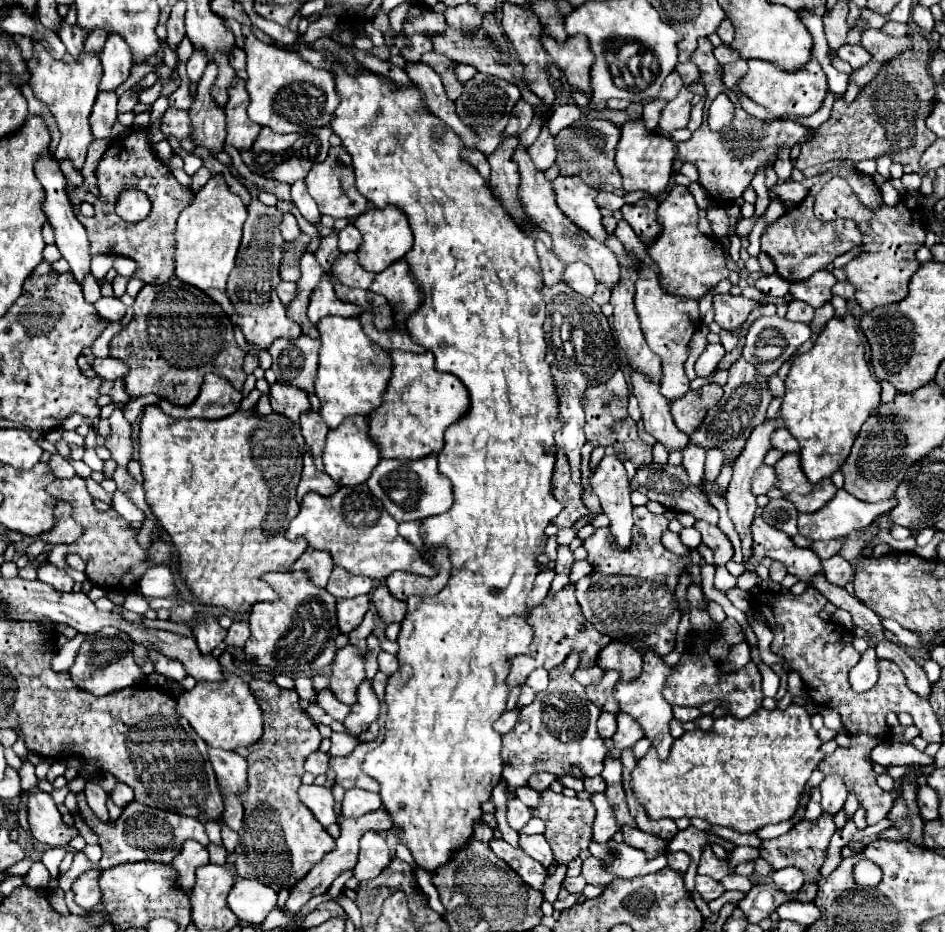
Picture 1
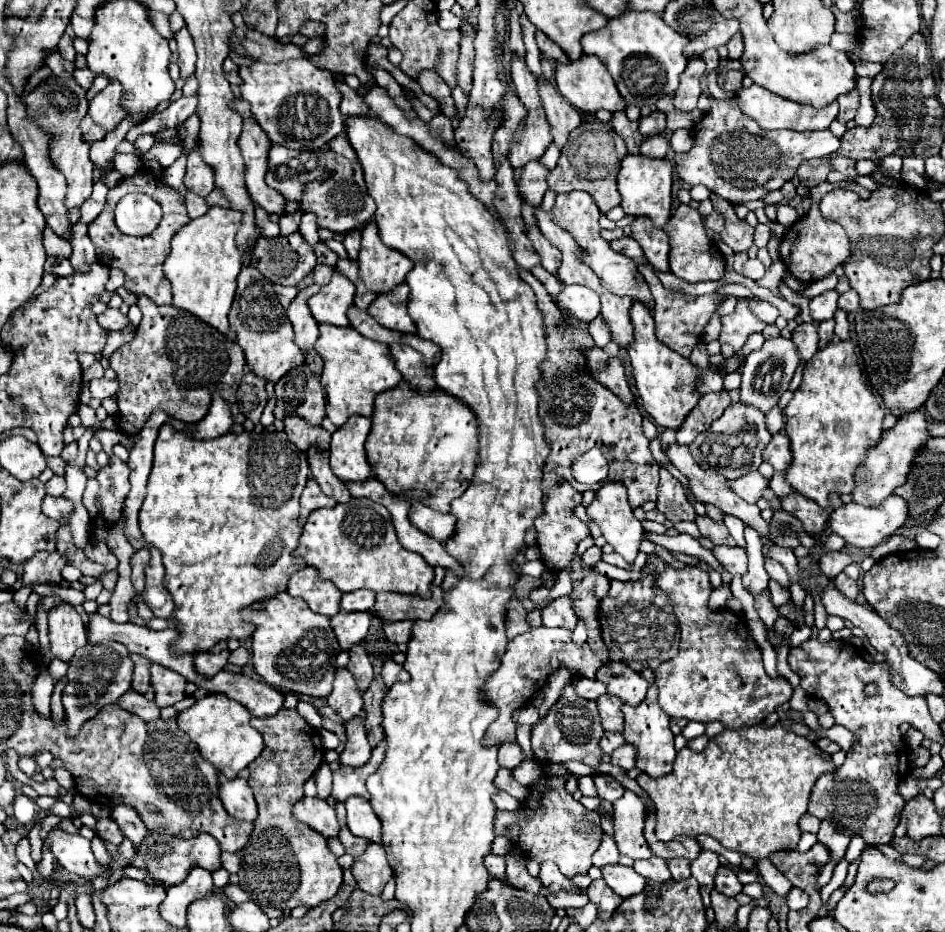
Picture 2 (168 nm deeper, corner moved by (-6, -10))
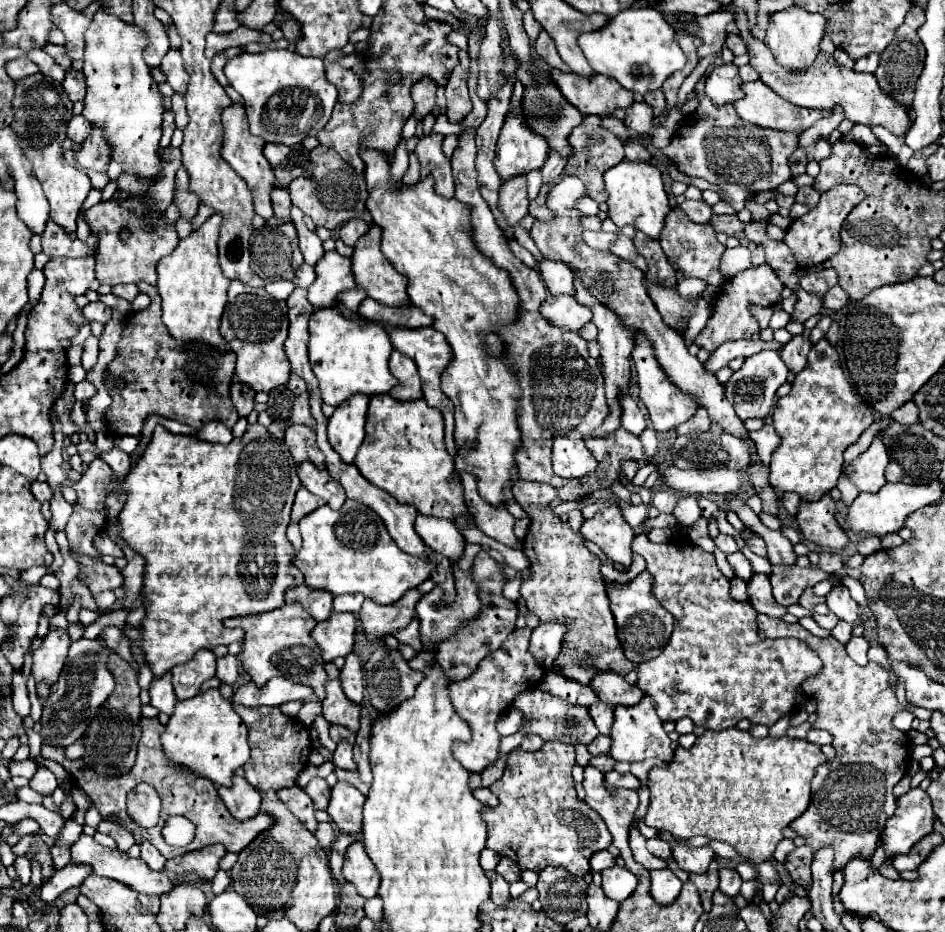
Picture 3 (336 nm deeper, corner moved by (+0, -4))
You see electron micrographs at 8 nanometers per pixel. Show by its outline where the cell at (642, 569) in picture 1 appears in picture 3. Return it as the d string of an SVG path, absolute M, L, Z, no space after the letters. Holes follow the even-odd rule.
M642 571L636 579L624 585L608 583L608 599L610 609L616 617L618 639L624 647L626 657L632 663L642 663L658 657L674 631L675 619L668 611L664 611L664 607L660 607L658 599L652 595L652 575L648 571Z

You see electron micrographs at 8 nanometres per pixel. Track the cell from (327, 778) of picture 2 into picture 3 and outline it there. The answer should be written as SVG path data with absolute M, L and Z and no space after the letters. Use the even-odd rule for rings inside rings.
M314 777L314 779L306 785L306 791L308 791L310 799L316 803L316 809L326 811L328 799L330 799L330 787L328 787L328 783L326 783L322 777Z

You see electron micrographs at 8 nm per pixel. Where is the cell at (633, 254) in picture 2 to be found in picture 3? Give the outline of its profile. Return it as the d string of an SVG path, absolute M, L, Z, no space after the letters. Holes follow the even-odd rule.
M584 231L584 241L592 249L608 249L614 241L614 233L604 233L604 231Z

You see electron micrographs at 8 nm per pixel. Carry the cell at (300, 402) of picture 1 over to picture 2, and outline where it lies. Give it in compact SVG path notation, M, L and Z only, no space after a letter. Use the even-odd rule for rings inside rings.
M298 415L284 417L284 431L288 439L300 449L306 451L310 445L316 445L320 449L328 449L330 443L330 433L324 427L314 427L308 421L302 421Z

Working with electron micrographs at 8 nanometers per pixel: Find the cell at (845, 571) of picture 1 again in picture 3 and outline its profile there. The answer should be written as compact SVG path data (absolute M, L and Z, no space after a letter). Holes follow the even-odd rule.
M836 587L826 595L828 609L838 615L842 621L854 623L858 619L858 603L850 597L846 587Z

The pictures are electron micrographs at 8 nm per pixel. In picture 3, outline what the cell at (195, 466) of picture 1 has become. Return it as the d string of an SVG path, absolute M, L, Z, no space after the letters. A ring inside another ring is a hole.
M162 425L154 427L152 439L148 443L148 447L144 449L142 457L138 459L138 463L130 469L130 473L124 479L122 485L122 493L126 493L126 503L118 515L118 537L138 555L142 555L146 559L144 565L144 585L142 585L142 593L148 599L146 605L146 617L140 623L140 643L134 643L144 657L144 663L150 667L154 677L160 677L168 671L172 671L174 665L186 663L188 659L192 659L200 649L212 649L216 645L230 645L236 641L242 641L244 631L242 629L226 629L222 625L222 621L226 617L244 617L244 615L256 615L256 613L268 613L274 611L278 607L284 605L284 593L288 587L300 585L302 581L302 573L296 569L294 565L294 549L290 545L290 541L286 539L286 527L290 523L290 509L294 503L294 495L300 489L300 479L296 473L298 465L292 459L288 447L284 441L274 439L266 427L262 425L250 425L248 431L240 437L240 439L232 439L228 445L220 445L220 443L206 443L200 441L196 437L188 437L188 435L174 435L168 433Z

